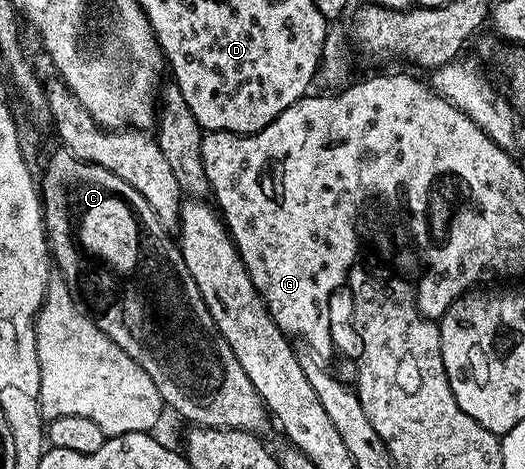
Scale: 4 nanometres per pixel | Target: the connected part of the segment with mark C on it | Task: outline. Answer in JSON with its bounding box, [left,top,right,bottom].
[40,150,268,433]

